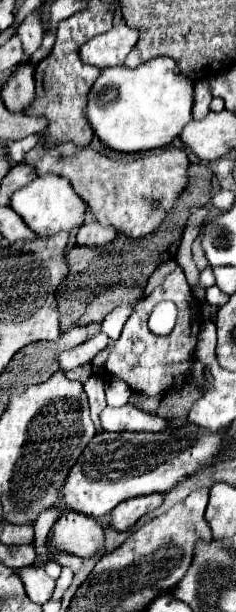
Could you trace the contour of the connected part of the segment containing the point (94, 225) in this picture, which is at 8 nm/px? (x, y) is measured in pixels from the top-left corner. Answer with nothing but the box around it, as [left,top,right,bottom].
[77,221,117,245]

